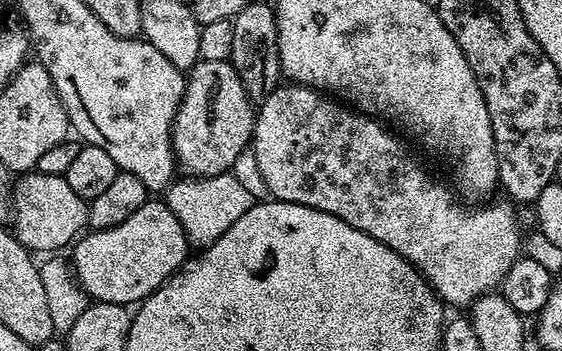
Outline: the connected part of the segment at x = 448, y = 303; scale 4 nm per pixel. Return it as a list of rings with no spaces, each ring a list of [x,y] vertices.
[[[281,84],[256,107],[251,148],[259,163],[259,173],[276,201],[303,204],[339,216],[339,220],[351,224],[351,228],[367,232],[367,236],[408,258],[446,307],[472,307],[476,298],[492,294],[500,287],[507,268],[511,268],[522,249],[523,230],[517,227],[514,203],[490,201],[474,205],[477,206],[474,210],[460,206],[458,195],[436,182],[405,151],[404,144],[381,126],[384,125],[378,119],[310,90],[308,86]]]

